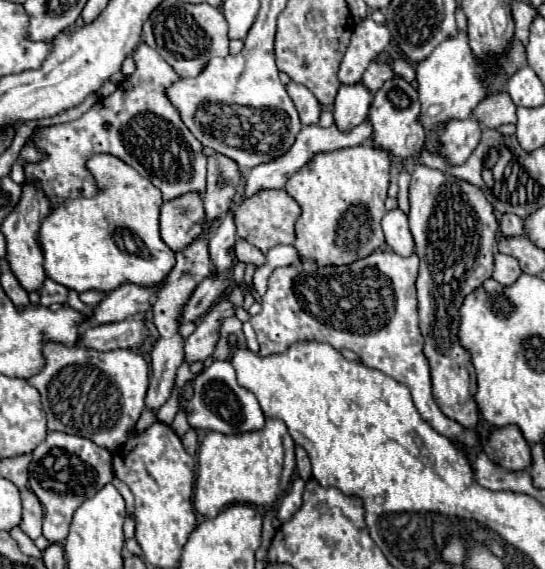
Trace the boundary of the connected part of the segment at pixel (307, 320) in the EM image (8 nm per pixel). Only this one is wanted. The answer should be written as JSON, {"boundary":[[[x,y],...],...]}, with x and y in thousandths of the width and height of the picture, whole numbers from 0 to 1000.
{"boundary":[[[695,436],[684,446],[677,446],[673,453],[659,453],[648,464],[629,464],[629,467],[585,467],[578,457],[552,453],[549,464],[501,475],[501,482],[494,485],[490,513],[479,524],[483,541],[472,555],[461,555],[457,566],[472,587],[479,622],[512,622],[512,619],[527,615],[527,608],[541,605],[545,598],[600,601],[615,615],[655,619],[670,643],[699,650],[703,657],[750,678],[758,707],[761,707],[772,735],[798,759],[864,787],[875,777],[875,763],[868,756],[853,756],[835,738],[824,738],[806,721],[806,714],[791,692],[787,640],[776,622],[776,591],[769,583],[769,555],[765,555],[765,510],[761,510],[765,478],[769,478],[765,446],[739,453],[710,436]]]}

